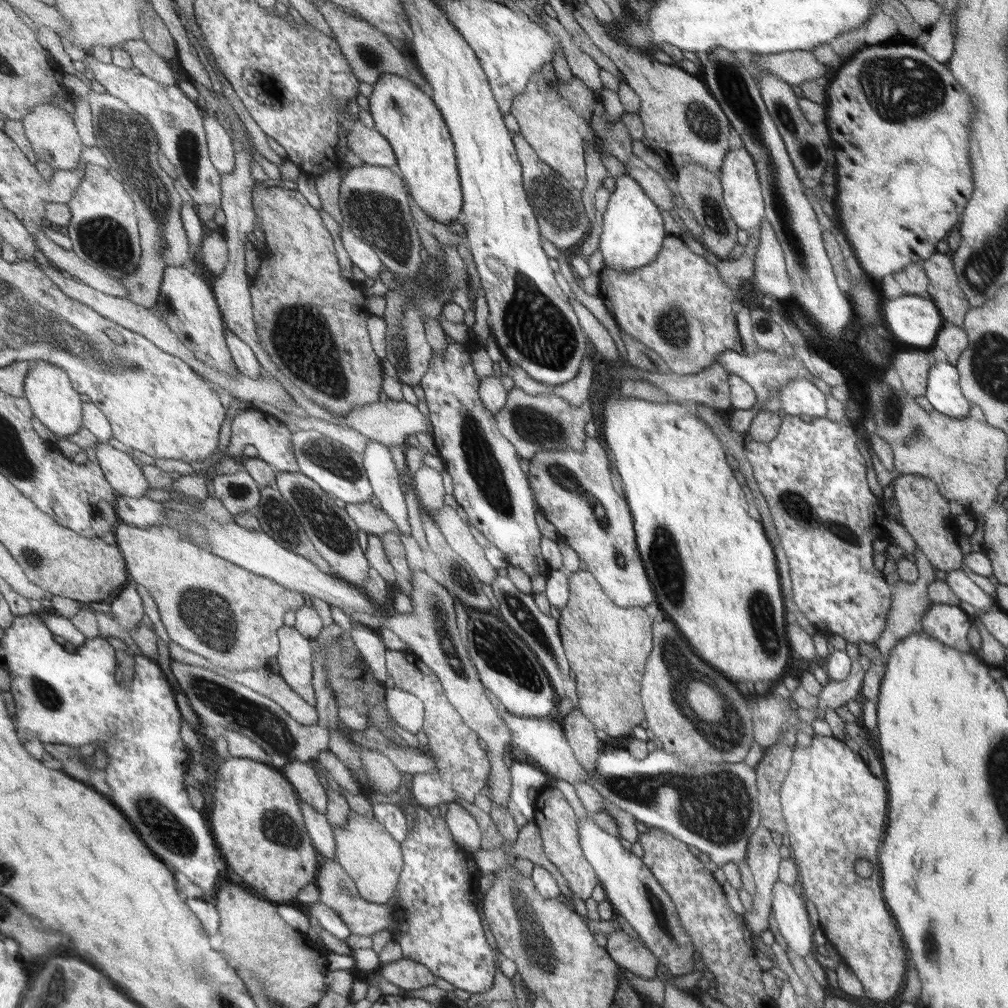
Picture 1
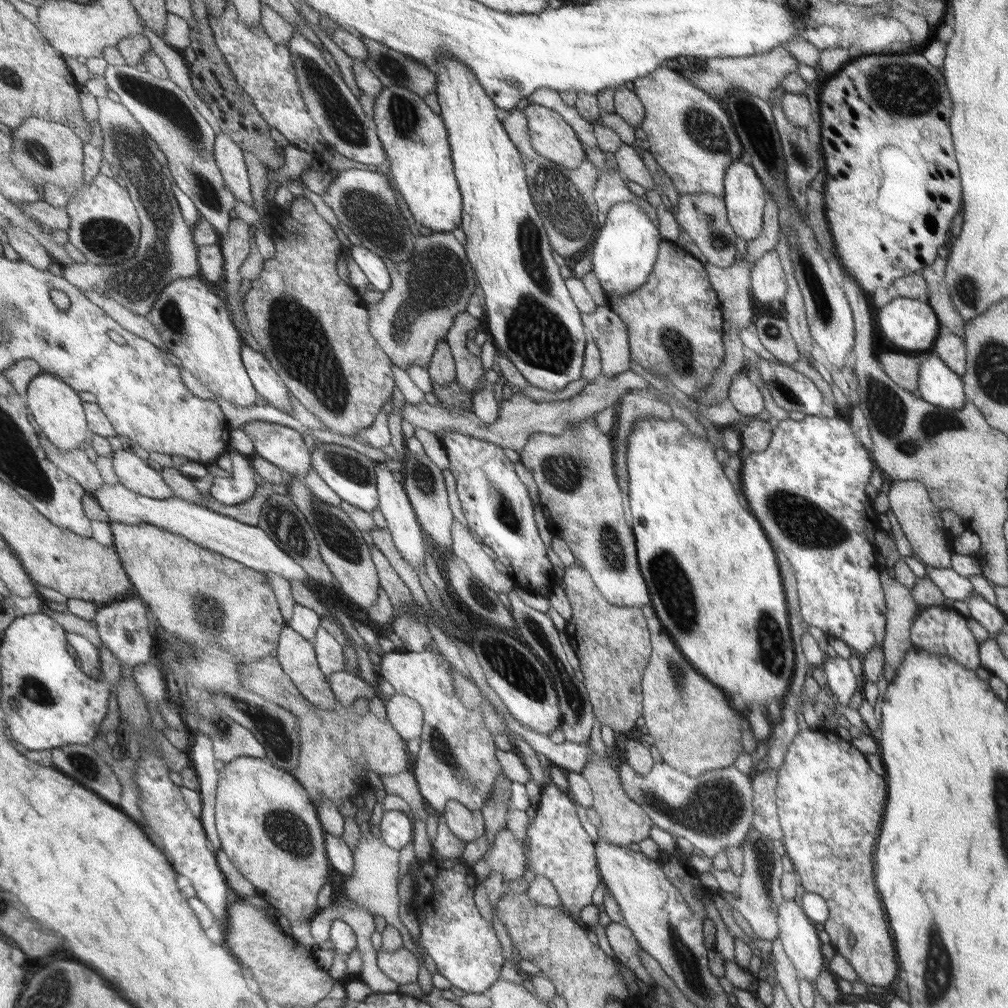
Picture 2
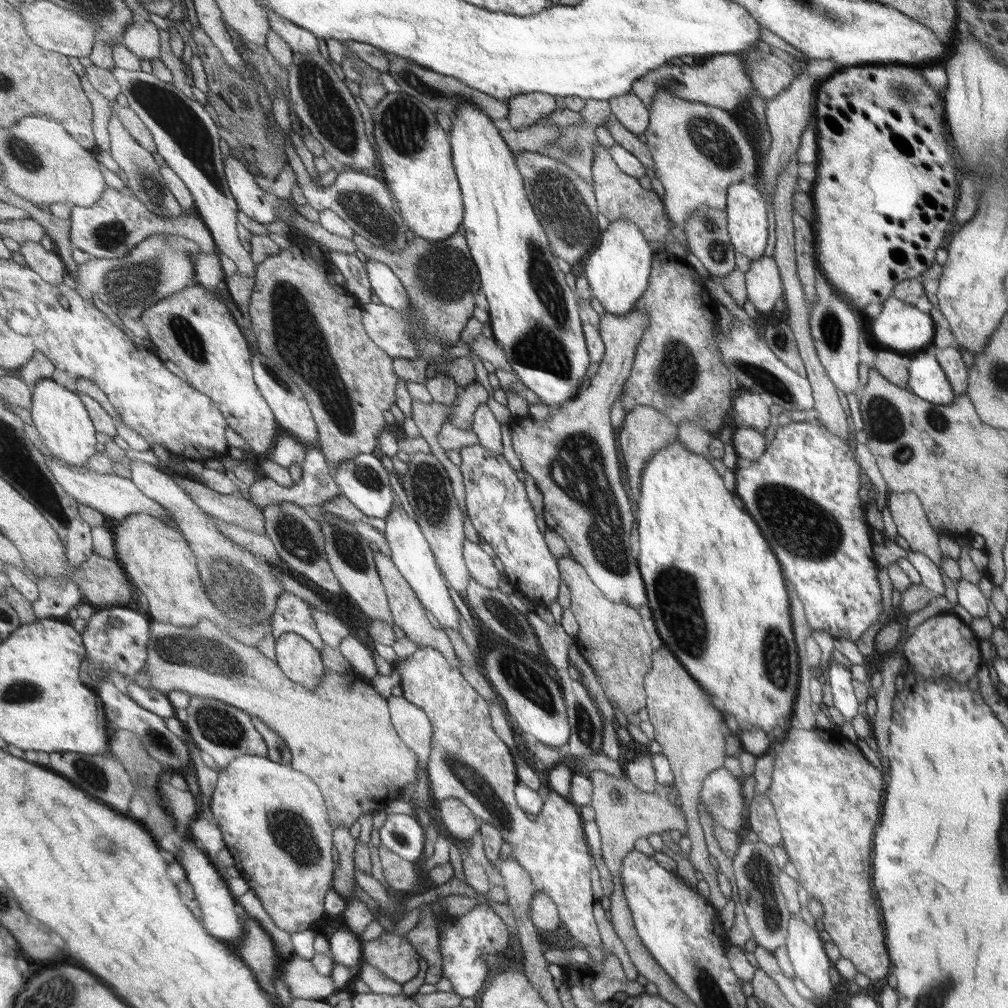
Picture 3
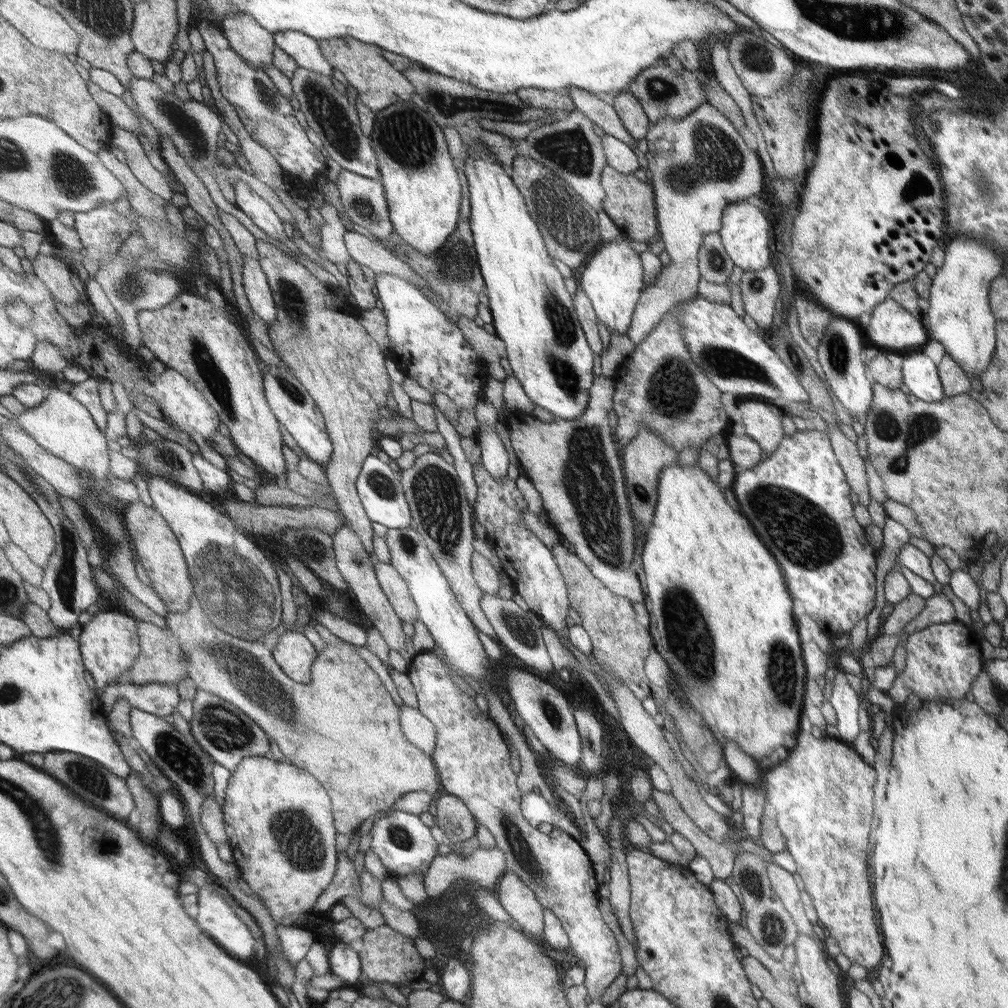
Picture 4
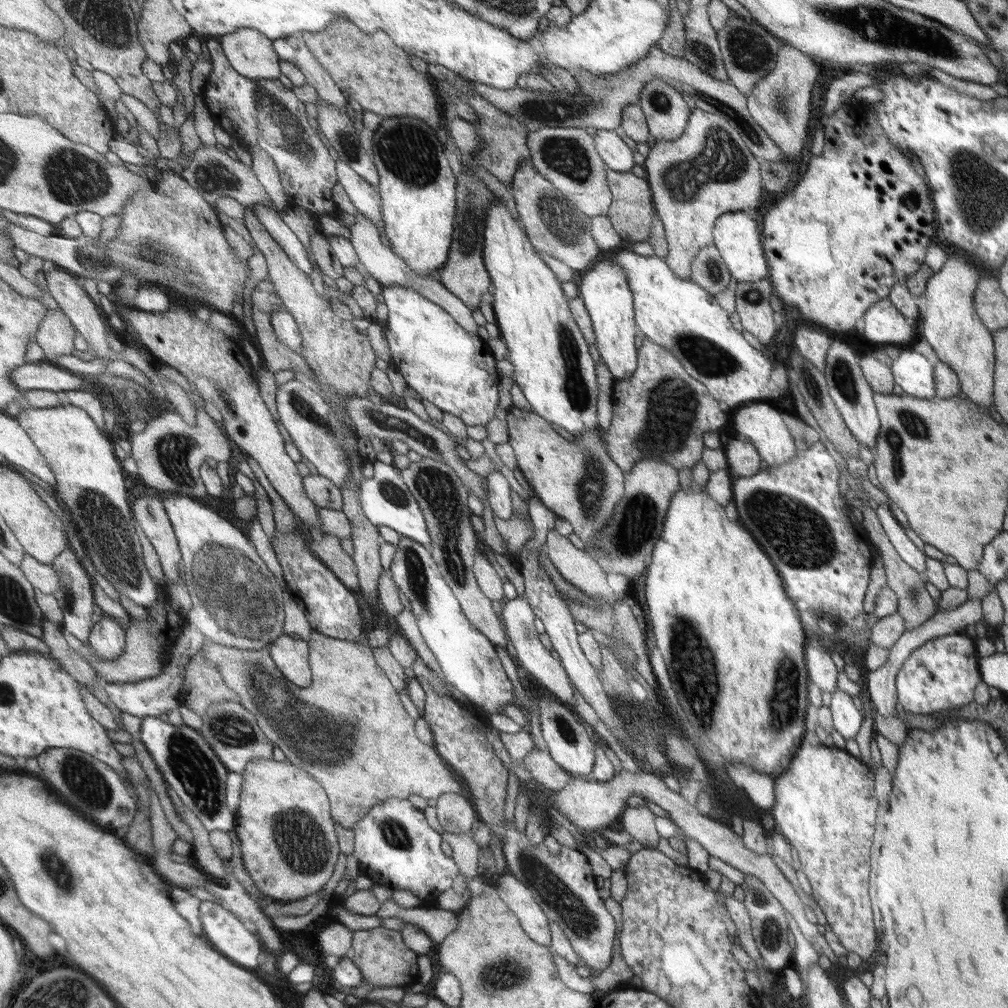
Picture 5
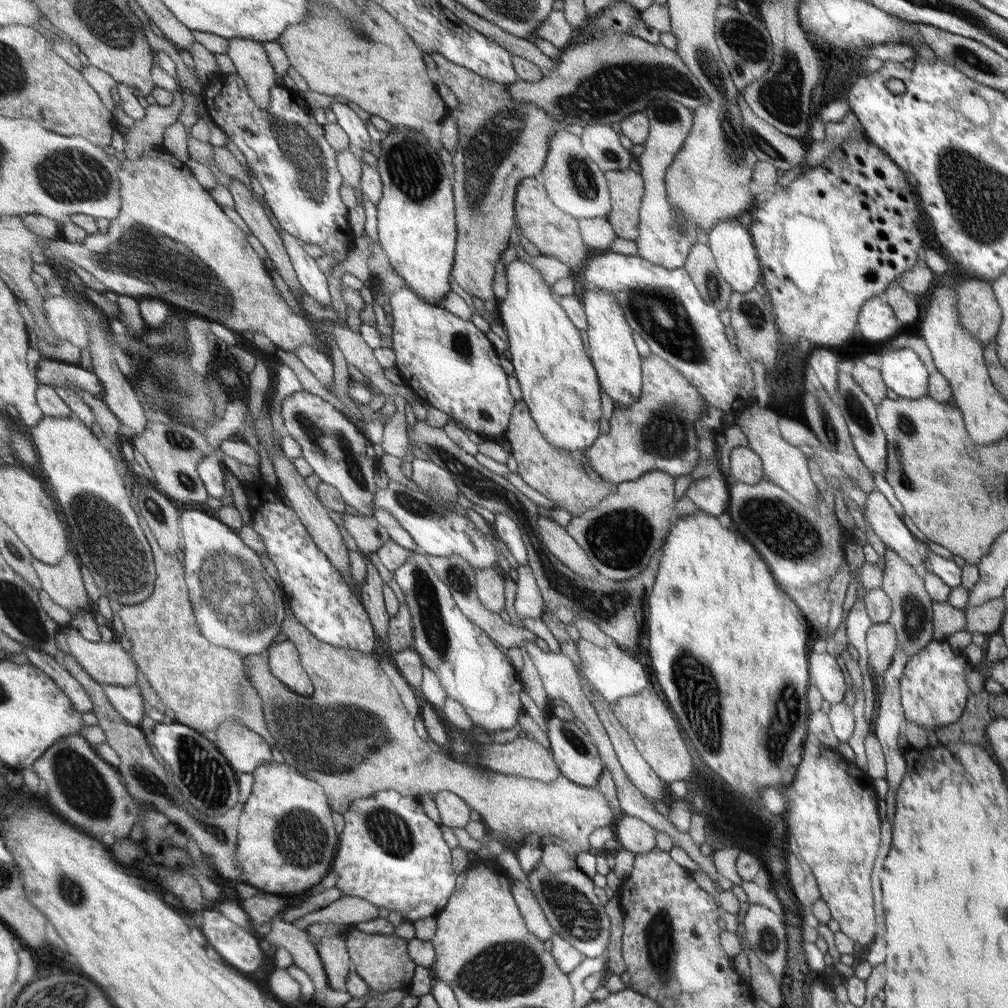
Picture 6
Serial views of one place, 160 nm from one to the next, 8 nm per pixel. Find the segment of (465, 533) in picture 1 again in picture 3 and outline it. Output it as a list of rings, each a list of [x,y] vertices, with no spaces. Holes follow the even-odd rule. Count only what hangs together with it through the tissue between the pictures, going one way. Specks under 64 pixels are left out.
[[[468,539],[465,540],[463,552],[471,576],[483,586],[497,590],[501,586],[501,574],[503,573],[497,558],[491,558],[479,544]]]

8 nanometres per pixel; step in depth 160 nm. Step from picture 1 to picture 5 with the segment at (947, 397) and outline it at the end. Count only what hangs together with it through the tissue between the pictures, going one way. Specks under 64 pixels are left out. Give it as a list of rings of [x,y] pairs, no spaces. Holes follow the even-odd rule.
[[[903,350],[889,368],[894,382],[904,394],[921,399],[935,396],[934,368],[931,368],[931,364],[921,354]]]

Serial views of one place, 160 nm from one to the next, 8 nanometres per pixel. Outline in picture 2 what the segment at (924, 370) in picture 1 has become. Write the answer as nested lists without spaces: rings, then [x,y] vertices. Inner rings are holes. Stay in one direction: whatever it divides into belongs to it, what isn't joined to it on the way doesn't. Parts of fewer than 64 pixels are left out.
[[[881,354],[879,358],[880,366],[885,374],[897,386],[904,388],[909,393],[918,390],[918,365],[915,358],[907,358],[901,354]]]

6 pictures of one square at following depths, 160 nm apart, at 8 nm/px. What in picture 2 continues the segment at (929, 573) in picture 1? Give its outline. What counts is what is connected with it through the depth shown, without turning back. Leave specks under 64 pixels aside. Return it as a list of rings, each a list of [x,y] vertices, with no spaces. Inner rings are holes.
[[[886,569],[881,570],[881,589],[883,590],[883,578],[885,578],[885,608],[887,608],[887,614],[885,617],[888,622],[885,625],[885,640],[882,647],[883,661],[887,662],[890,667],[895,670],[901,662],[903,655],[907,652],[907,649],[912,645],[910,639],[910,628],[912,628],[912,622],[916,618],[916,612],[918,604],[912,597],[912,592],[909,588],[903,586],[897,582],[894,578],[891,578],[887,574]]]

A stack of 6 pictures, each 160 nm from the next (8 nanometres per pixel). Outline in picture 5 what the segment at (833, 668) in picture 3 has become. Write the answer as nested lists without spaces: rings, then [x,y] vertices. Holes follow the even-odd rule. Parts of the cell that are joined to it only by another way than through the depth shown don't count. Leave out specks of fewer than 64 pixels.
[[[833,691],[828,709],[832,716],[833,728],[844,740],[852,739],[859,730],[862,712],[855,708],[851,696],[843,691]]]

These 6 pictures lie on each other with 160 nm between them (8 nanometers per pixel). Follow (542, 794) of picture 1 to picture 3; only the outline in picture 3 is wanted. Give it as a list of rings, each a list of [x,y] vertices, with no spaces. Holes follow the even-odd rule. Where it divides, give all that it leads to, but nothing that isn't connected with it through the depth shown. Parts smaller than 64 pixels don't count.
[[[429,646],[420,647],[413,656],[399,661],[398,664],[395,663],[393,669],[399,673],[402,696],[421,707],[428,714],[434,726],[432,749],[428,760],[428,775],[435,802],[439,804],[450,798],[458,798],[476,814],[481,822],[492,824],[500,829],[504,841],[513,846],[514,856],[529,871],[538,891],[553,897],[553,902],[557,904],[561,920],[566,925],[569,936],[580,947],[590,946],[604,953],[605,959],[601,962],[603,971],[593,973],[591,986],[597,1005],[614,997],[643,994],[643,986],[635,981],[627,980],[617,957],[603,949],[599,933],[597,933],[597,926],[591,911],[591,906],[593,906],[590,886],[591,855],[587,850],[582,829],[583,821],[578,806],[550,789],[549,795],[543,801],[543,810],[535,816],[535,820],[527,818],[527,814],[516,799],[516,786],[520,781],[517,778],[515,758],[507,744],[493,730],[489,703],[465,680],[462,672],[456,669],[440,650]]]

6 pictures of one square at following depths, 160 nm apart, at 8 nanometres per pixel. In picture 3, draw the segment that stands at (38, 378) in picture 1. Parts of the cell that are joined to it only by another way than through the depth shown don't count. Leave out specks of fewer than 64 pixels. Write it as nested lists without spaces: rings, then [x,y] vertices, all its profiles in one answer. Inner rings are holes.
[[[52,379],[40,380],[33,386],[32,392],[33,406],[29,410],[30,417],[33,426],[39,430],[45,447],[50,448],[59,460],[70,466],[85,466],[89,462],[88,458],[97,453],[95,444],[99,442],[99,433],[80,396]]]

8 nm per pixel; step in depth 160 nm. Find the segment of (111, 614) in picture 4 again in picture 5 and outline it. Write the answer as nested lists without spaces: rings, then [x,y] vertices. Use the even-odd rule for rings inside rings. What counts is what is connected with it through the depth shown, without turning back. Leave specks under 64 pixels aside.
[[[105,616],[92,626],[87,645],[97,658],[114,660],[119,658],[127,646],[128,631],[111,616]]]

